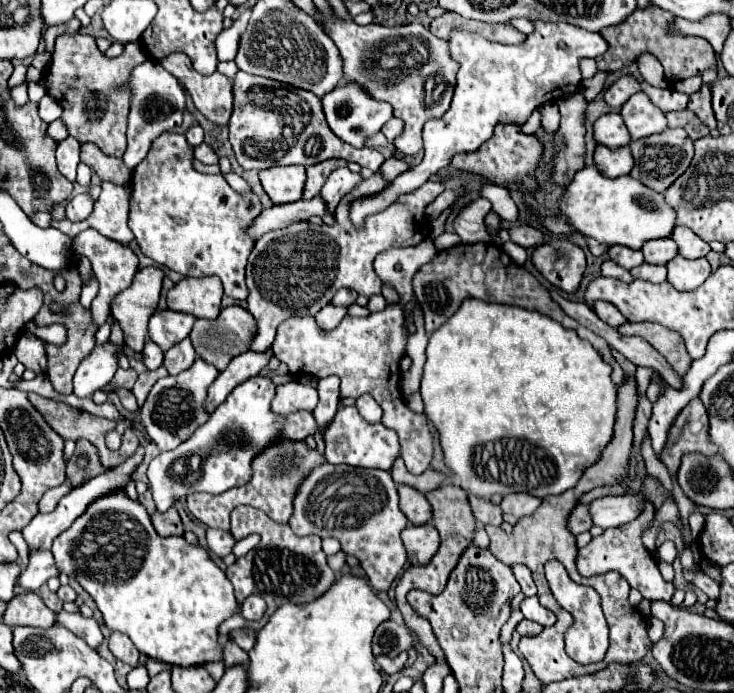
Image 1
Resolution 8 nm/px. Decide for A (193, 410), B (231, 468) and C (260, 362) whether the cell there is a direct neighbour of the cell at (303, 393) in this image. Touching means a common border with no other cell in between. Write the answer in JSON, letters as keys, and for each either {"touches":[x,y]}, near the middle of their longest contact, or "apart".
{"A":"apart","B":{"touches":[280,414]},"C":"apart"}

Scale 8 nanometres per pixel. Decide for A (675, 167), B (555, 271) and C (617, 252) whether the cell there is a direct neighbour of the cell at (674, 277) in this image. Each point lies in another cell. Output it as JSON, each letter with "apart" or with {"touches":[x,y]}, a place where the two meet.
{"A":"apart","B":"apart","C":"apart"}

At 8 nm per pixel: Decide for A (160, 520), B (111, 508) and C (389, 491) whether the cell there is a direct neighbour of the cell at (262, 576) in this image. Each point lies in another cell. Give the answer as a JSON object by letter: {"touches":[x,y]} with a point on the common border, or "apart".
{"A":"apart","B":{"touches":[230,583]},"C":{"touches":[302,535]}}

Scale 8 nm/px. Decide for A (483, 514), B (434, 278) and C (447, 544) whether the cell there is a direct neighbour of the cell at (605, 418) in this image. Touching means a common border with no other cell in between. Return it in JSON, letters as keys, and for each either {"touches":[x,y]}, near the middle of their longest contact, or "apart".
{"A":{"touches":[479,496]},"B":{"touches":[544,315]},"C":{"touches":[462,487]}}

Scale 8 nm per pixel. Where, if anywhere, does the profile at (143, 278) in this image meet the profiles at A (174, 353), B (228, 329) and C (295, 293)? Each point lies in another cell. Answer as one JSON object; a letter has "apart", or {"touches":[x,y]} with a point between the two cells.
{"A":"apart","B":"apart","C":"apart"}

